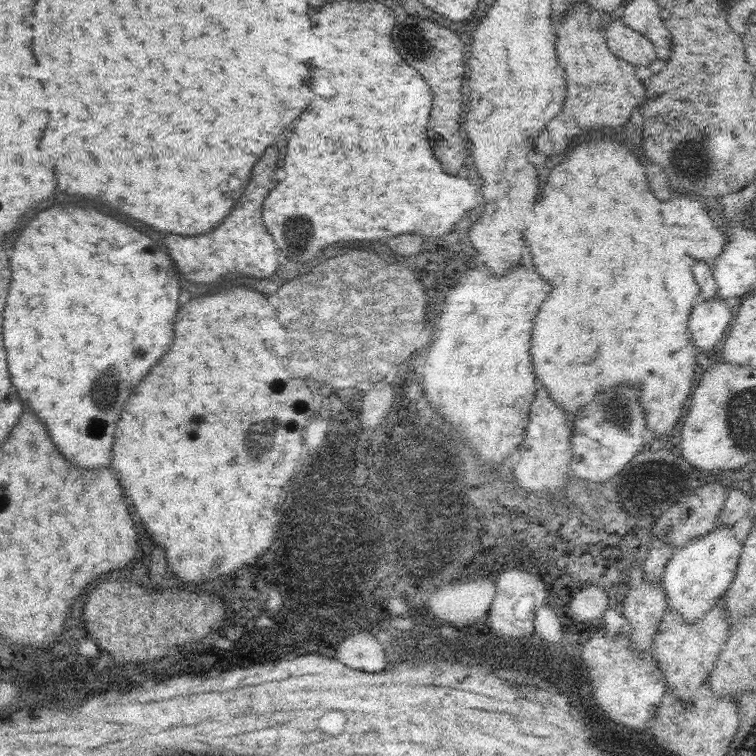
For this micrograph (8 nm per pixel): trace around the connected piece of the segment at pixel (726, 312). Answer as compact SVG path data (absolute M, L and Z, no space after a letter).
M715 296L712 300L700 302L690 314L690 334L694 346L698 348L700 356L716 346L721 338L726 335L731 321L734 319L733 304Z

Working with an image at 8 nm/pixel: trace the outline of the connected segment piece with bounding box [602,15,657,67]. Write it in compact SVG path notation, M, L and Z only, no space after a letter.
M614 15L602 30L610 50L620 59L634 66L647 66L657 59L657 52L650 39L626 26L621 15Z

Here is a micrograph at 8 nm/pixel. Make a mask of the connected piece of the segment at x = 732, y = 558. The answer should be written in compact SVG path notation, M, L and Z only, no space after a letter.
M718 525L704 536L688 540L682 548L674 549L663 572L661 582L667 596L667 605L687 624L702 620L715 602L723 598L737 571L743 545L736 541L732 526Z

